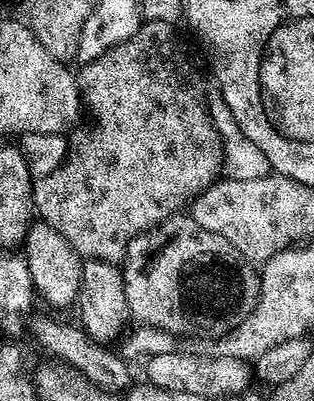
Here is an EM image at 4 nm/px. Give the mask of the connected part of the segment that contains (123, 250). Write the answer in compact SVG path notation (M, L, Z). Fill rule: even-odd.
M143 20L136 35L132 35L124 43L104 51L104 55L85 62L81 66L82 70L77 70L76 82L80 101L85 112L86 109L90 112L90 117L94 122L87 129L76 130L70 137L70 143L68 139L68 152L61 164L58 164L48 175L34 181L34 212L41 220L56 227L56 231L60 231L60 235L64 239L68 239L68 243L83 259L111 263L121 262L125 258L131 242L137 241L139 237L159 228L163 223L178 215L174 213L180 212L182 208L185 210L195 198L201 196L207 188L219 180L222 173L220 171L224 169L224 142L207 105L208 81L202 78L197 63L190 58L190 53L186 50L181 35L174 28L175 26L168 21Z

